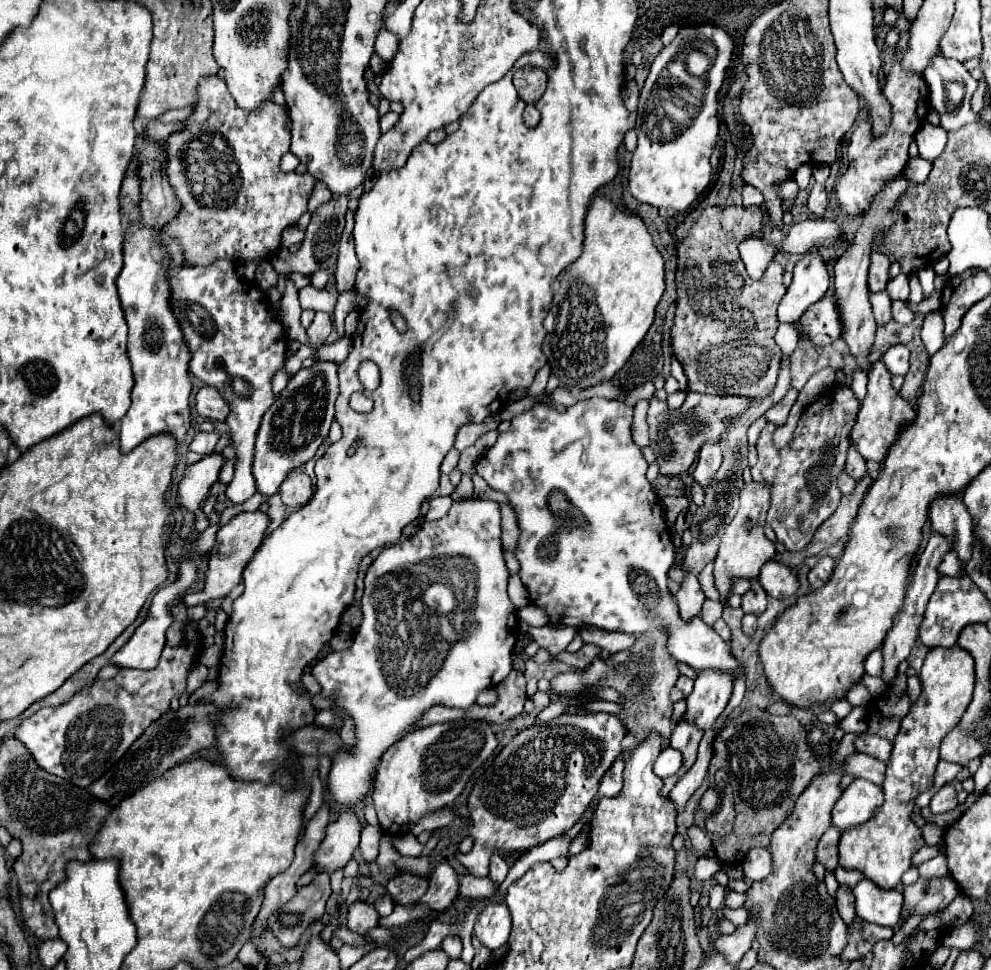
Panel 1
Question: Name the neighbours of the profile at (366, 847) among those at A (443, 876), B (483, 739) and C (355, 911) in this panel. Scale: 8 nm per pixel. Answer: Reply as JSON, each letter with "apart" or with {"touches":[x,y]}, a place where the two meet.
{"A":"apart","B":{"touches":[381,828]},"C":"apart"}

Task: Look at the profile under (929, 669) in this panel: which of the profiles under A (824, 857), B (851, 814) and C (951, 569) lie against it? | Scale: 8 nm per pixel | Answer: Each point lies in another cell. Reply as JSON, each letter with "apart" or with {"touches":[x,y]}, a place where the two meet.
{"A":{"touches":[838,848]},"B":{"touches":[873,815]},"C":"apart"}

